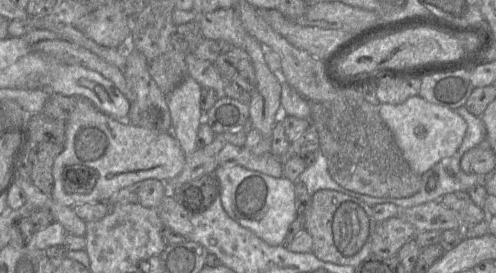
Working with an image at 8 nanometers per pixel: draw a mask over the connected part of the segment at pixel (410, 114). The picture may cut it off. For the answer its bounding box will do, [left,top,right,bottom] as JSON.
[378,95,467,175]

